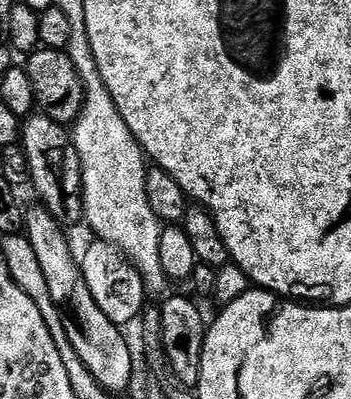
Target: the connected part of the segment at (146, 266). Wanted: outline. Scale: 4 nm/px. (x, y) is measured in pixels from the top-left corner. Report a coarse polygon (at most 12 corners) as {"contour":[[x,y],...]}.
{"contour":[[87,41],[69,139],[85,221],[148,284],[164,278],[163,227],[145,152],[105,89]]}

